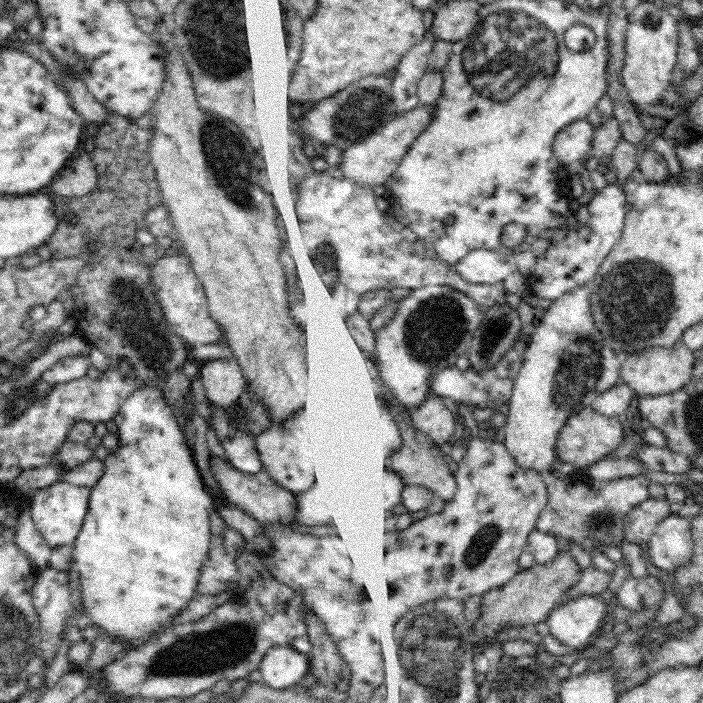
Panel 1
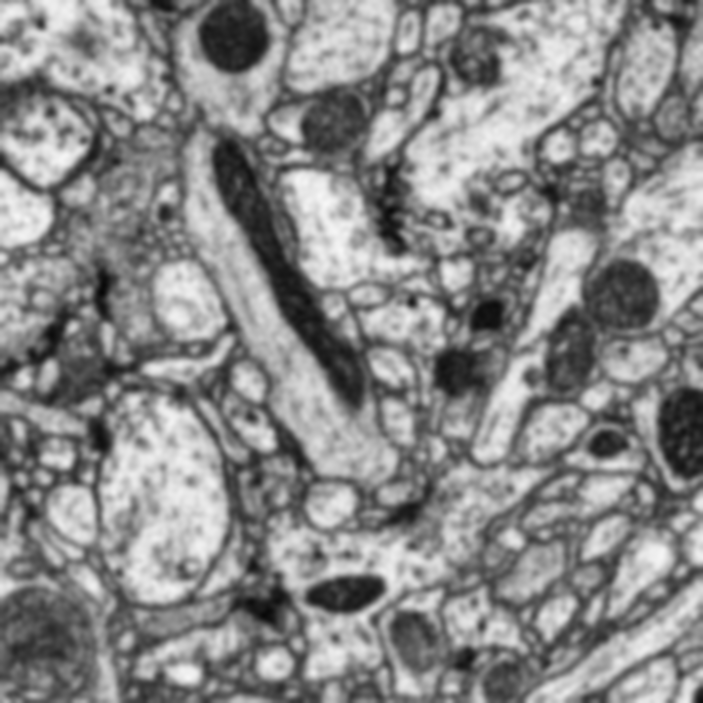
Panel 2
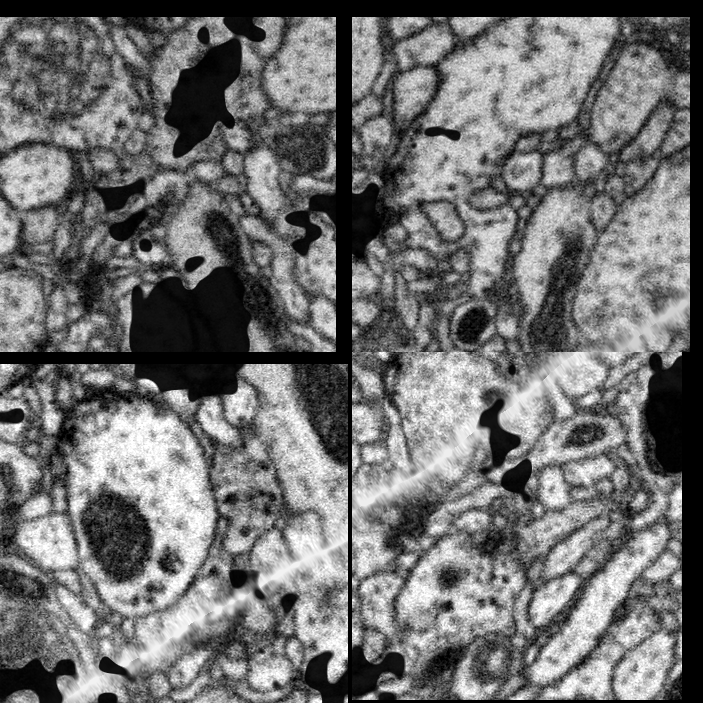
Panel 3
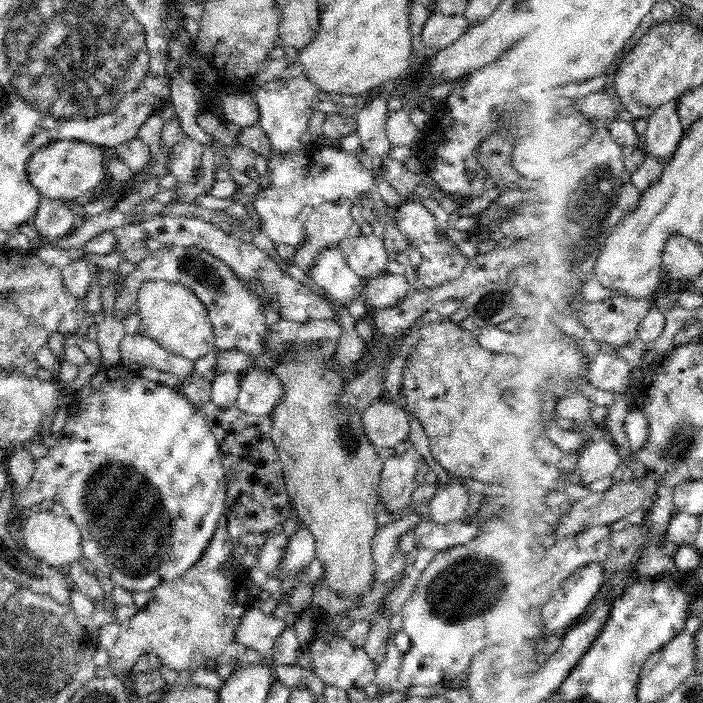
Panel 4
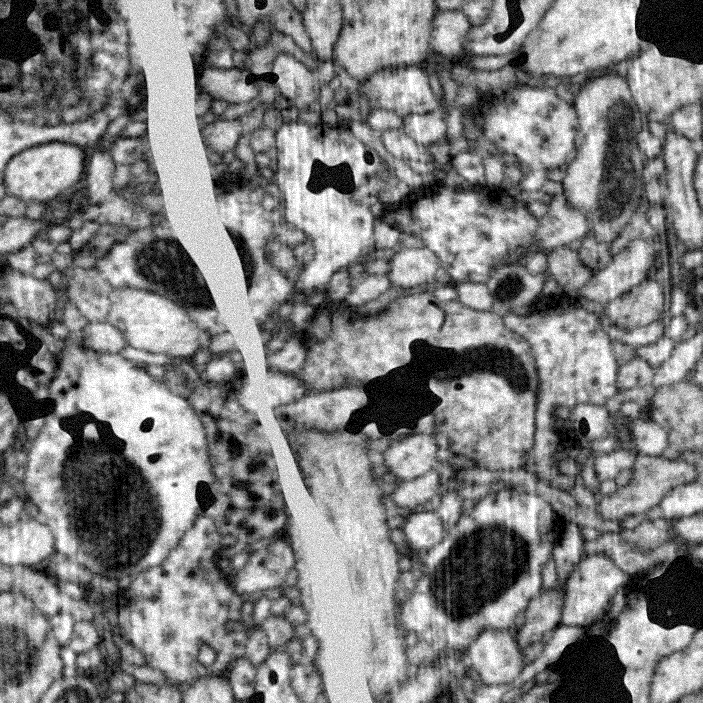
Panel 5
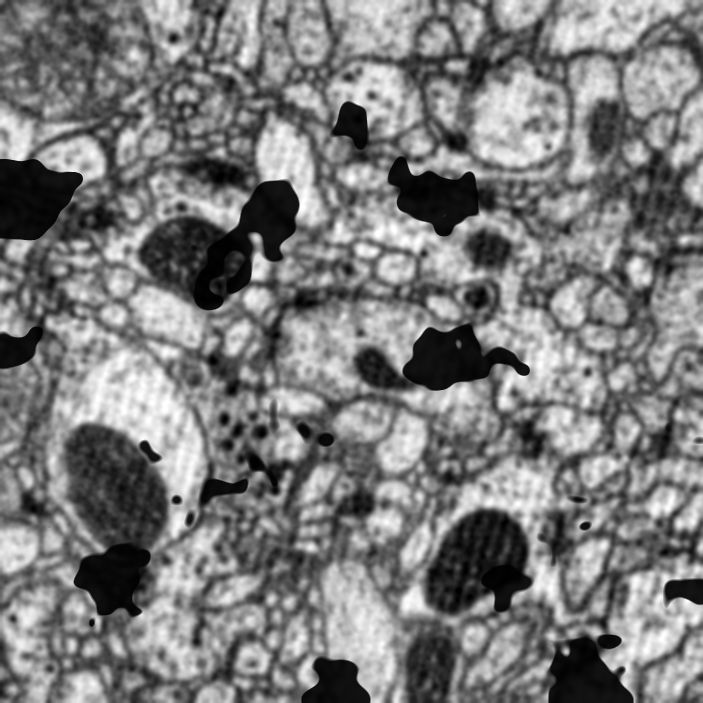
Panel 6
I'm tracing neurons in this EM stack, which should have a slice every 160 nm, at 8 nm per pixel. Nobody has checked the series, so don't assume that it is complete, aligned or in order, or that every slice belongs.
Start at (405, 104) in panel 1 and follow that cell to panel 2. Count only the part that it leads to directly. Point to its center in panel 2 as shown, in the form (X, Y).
(409, 38)

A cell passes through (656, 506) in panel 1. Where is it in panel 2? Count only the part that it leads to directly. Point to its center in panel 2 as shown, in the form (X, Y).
(608, 535)

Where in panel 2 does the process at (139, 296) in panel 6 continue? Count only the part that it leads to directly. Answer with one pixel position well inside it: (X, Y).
(188, 309)

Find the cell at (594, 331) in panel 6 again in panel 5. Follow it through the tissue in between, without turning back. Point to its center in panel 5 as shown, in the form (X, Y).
(638, 337)

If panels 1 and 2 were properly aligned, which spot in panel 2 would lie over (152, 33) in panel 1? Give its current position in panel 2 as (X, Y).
(163, 32)

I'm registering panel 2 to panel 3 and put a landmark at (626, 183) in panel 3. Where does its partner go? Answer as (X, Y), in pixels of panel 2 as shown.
(649, 160)

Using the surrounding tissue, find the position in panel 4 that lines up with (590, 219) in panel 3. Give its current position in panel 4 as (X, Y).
(613, 188)

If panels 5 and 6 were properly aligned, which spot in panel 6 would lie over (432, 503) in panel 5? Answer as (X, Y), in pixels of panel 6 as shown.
(417, 508)

